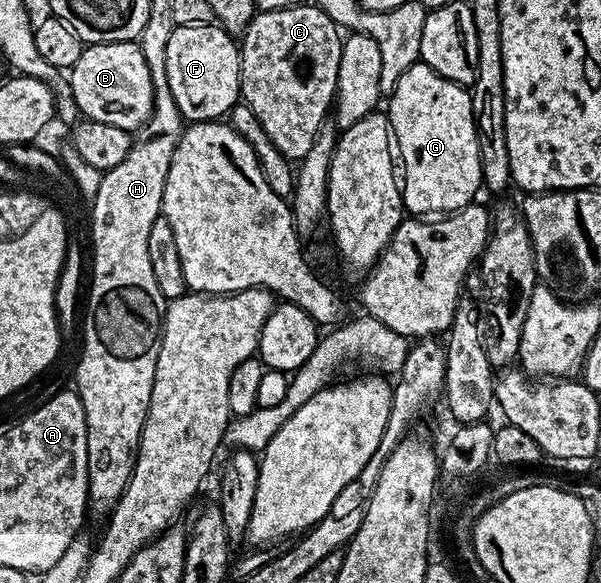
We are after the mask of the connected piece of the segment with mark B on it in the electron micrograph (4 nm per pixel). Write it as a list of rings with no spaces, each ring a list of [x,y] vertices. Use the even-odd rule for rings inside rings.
[[[137,41],[91,43],[68,79],[77,111],[89,121],[111,124],[128,133],[139,131],[153,110],[153,78]]]

